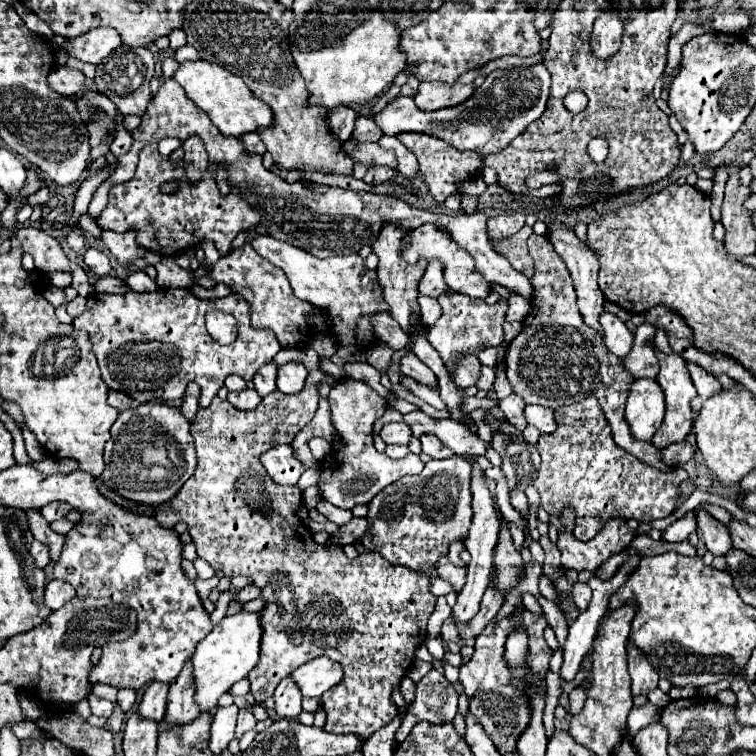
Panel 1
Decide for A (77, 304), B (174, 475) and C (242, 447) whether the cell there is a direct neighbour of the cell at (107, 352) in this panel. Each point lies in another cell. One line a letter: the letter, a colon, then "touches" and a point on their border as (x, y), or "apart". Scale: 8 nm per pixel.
A: touches (83, 310)
B: touches (151, 401)
C: touches (209, 404)

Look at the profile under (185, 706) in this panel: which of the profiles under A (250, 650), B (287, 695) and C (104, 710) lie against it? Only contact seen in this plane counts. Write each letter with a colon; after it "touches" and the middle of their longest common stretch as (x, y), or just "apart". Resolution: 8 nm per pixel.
A: touches (194, 687)
B: apart
C: apart

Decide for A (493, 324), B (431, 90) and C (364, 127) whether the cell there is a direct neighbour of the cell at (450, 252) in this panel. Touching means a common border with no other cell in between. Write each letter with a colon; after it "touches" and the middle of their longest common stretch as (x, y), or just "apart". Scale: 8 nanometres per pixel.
A: touches (465, 295)
B: apart
C: apart

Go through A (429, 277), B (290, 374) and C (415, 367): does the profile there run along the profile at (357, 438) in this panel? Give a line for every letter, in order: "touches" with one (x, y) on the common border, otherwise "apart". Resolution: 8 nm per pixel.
A: apart
B: apart
C: apart

